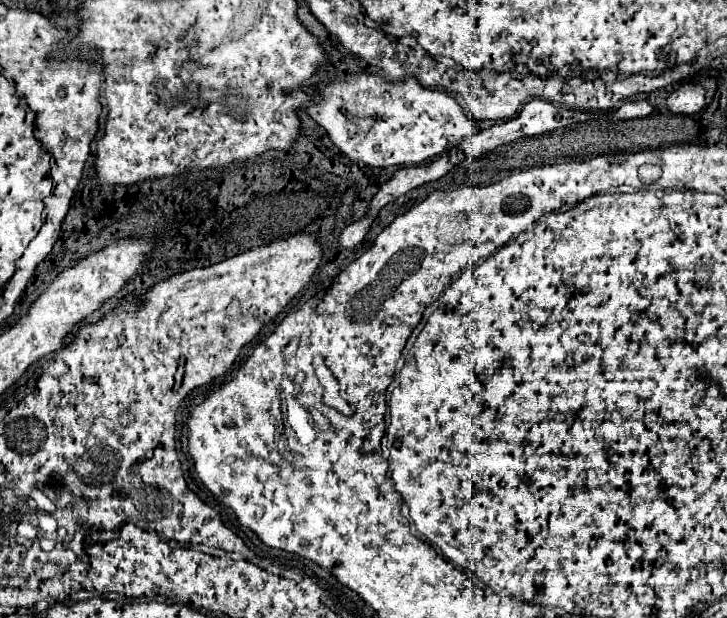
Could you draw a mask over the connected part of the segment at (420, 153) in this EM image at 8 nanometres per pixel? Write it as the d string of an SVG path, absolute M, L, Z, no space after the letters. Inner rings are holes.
M353 75L349 81L331 81L319 85L325 101L307 107L307 113L329 133L331 141L353 161L371 167L417 165L449 147L463 137L477 133L471 119L465 117L459 103L445 91L425 89L417 79L399 83L383 81L379 75ZM343 97L343 99L339 99Z

